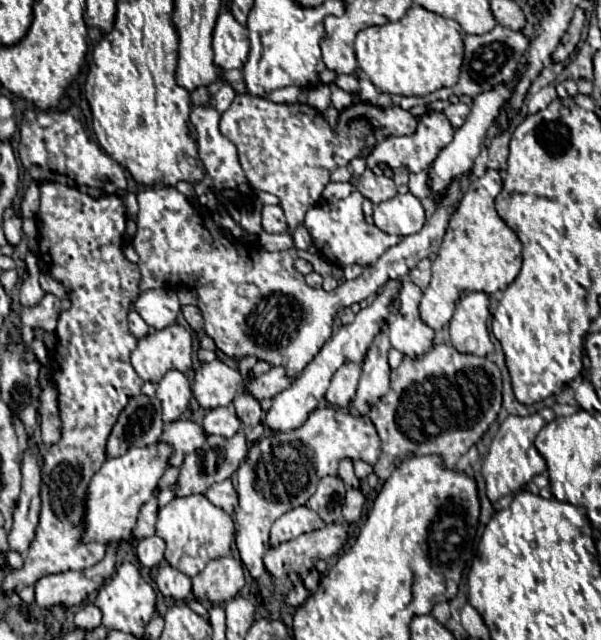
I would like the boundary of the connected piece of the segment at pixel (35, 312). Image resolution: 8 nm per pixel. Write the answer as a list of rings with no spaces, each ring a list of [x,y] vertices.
[[[44,295],[44,299],[36,307],[24,307],[20,313],[22,343],[26,347],[32,343],[34,327],[42,327],[44,331],[54,331],[60,311],[62,311],[60,299],[54,295]]]

